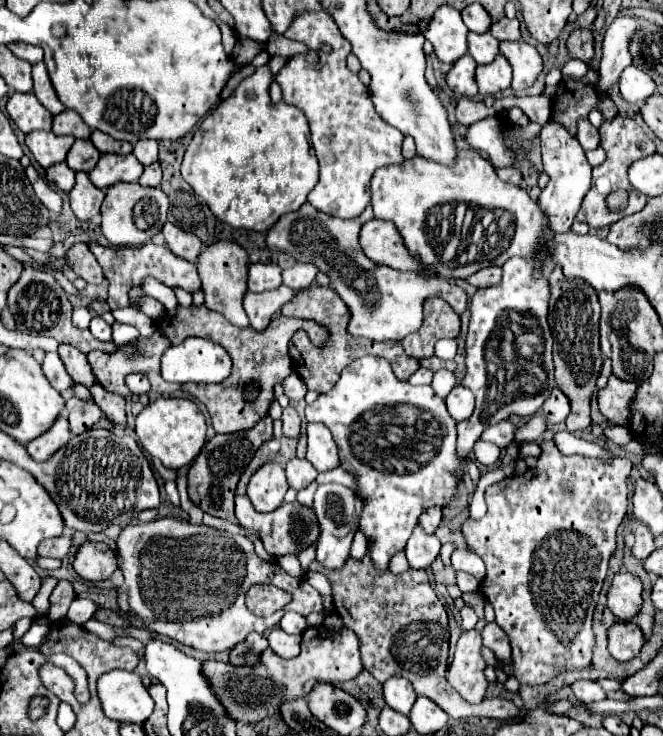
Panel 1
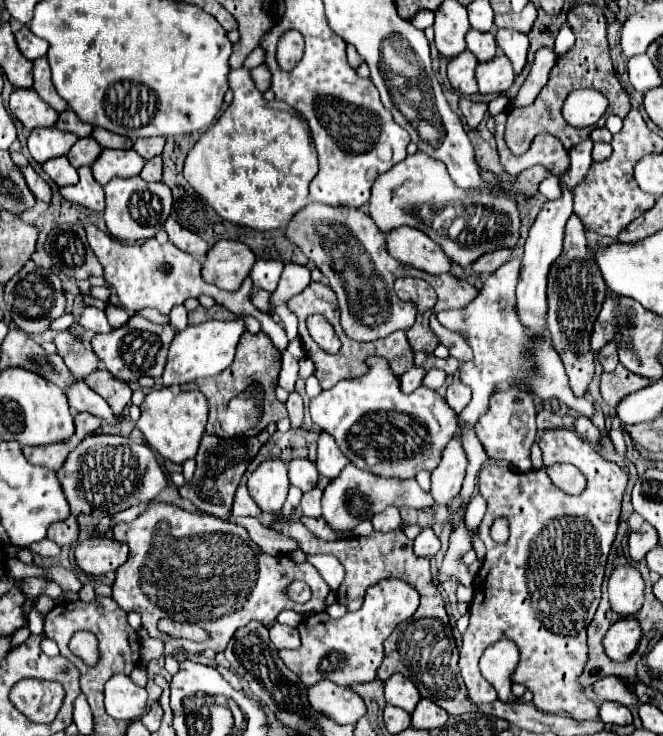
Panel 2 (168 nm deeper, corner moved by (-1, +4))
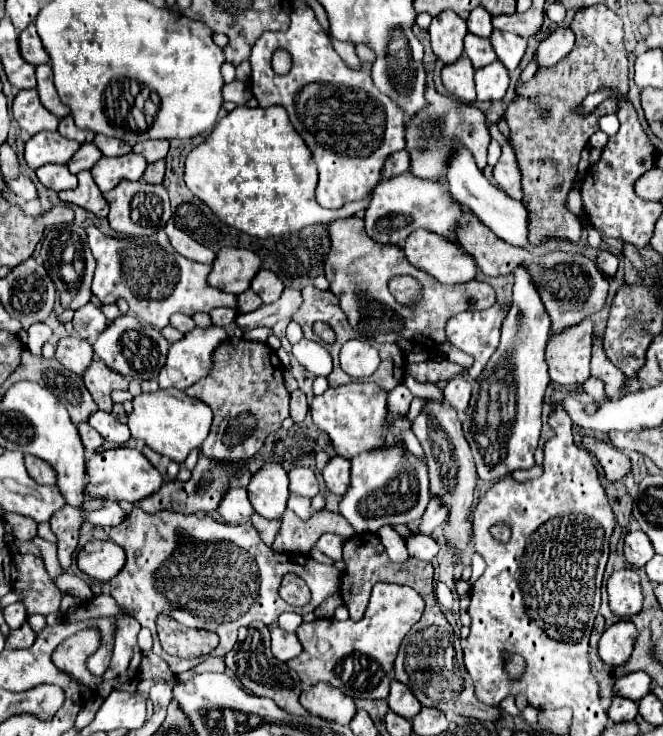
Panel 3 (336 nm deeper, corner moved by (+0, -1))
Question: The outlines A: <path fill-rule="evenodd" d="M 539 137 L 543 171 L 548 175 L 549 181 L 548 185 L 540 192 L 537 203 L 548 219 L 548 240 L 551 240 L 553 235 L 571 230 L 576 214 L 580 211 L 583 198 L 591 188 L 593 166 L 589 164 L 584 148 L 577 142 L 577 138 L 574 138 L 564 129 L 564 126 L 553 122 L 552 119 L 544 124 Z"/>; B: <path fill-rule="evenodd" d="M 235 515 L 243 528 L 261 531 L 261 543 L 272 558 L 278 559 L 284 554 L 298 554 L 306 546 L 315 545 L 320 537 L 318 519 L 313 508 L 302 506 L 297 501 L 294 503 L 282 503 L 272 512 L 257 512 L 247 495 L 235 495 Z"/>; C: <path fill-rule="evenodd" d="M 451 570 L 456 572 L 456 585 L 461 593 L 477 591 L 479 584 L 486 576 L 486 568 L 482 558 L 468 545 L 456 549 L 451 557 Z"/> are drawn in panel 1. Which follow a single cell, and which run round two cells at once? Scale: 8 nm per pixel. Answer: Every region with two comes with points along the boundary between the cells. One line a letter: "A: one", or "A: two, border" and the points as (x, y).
A: one
B: one
C: two, border (455, 571), (460, 569), (468, 571), (480, 582)

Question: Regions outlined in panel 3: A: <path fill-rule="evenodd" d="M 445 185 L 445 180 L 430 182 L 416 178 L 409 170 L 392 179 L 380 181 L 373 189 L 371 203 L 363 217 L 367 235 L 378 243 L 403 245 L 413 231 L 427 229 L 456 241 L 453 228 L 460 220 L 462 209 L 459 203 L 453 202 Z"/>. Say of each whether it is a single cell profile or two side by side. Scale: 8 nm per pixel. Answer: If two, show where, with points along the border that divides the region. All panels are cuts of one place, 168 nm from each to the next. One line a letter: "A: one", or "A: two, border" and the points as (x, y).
A: one

